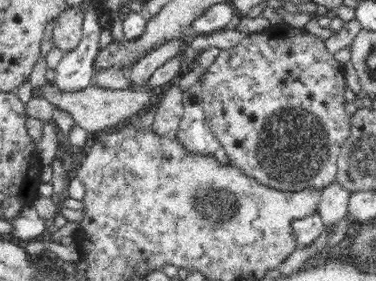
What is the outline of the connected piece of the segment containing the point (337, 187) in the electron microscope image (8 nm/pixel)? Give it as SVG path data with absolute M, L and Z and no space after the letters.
M336 180L321 190L317 211L323 219L324 226L339 223L348 213L351 194L348 188L343 188Z

